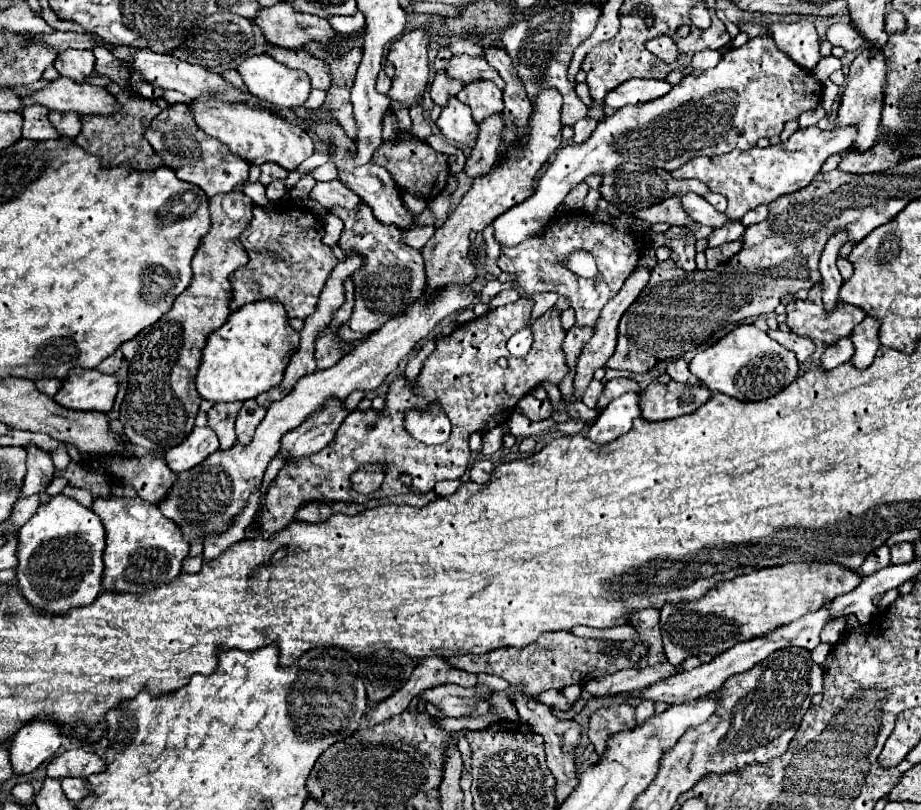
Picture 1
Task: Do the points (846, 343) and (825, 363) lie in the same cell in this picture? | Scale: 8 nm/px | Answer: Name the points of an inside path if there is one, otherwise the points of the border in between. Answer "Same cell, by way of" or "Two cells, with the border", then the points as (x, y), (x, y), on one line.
Same cell, by way of (839, 358)

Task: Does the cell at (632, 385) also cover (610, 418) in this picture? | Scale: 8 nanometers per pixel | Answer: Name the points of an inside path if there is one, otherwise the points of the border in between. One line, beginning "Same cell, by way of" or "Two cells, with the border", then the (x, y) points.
Two cells, with the border (604, 409), (612, 400), (614, 400), (614, 398), (619, 398), (620, 396), (629, 393), (641, 393)

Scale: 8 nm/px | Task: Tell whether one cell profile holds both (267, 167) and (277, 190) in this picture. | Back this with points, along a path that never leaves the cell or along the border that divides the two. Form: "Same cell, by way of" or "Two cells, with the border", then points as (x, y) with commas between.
Two cells, with the border (266, 186), (268, 186), (268, 184), (271, 184), (274, 180), (286, 179)

